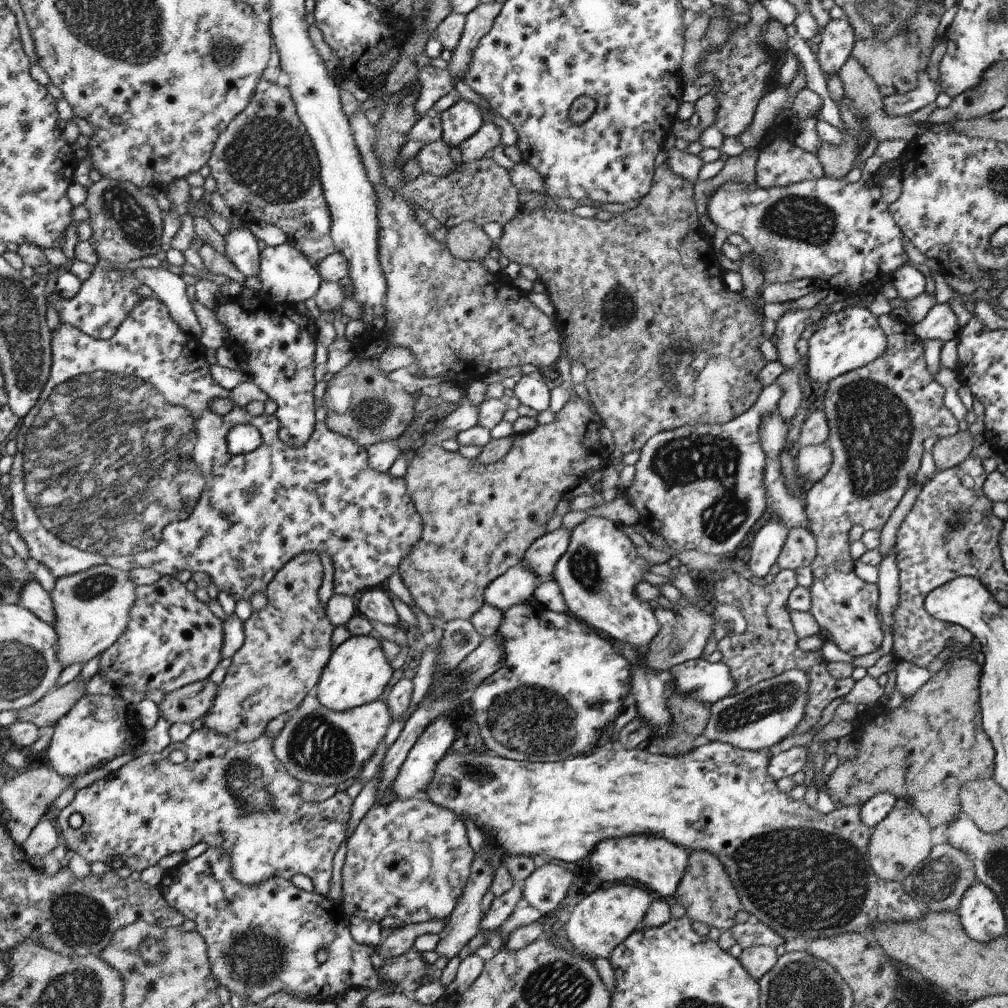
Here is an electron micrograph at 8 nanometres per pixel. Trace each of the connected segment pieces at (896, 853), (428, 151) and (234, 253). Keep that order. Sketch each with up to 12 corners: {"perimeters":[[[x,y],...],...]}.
{"perimeters":[[[910,805],[873,829],[866,859],[902,883],[933,855],[930,822]],[[442,140],[424,144],[415,158],[423,174],[447,177],[457,165]],[[249,228],[231,229],[226,254],[245,277],[260,274],[260,250]]]}

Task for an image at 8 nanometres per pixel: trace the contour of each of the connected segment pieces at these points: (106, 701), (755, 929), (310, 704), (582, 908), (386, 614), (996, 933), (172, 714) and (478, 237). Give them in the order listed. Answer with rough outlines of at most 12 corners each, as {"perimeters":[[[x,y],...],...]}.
{"perimeters":[[[84,695],[41,761],[64,778],[132,753],[121,697]],[[761,921],[736,924],[732,937],[742,949],[765,945],[776,949],[786,940]],[[311,693],[276,736],[296,780],[358,776],[392,720],[380,700],[348,712]],[[614,884],[574,902],[568,940],[587,959],[640,928],[648,890]],[[368,588],[358,610],[368,621],[398,626],[390,598],[380,588]],[[970,886],[956,911],[976,942],[1007,935],[996,894]],[[209,679],[164,694],[157,706],[172,723],[192,723],[214,706]],[[469,221],[448,229],[445,245],[456,259],[483,261],[495,248]]]}

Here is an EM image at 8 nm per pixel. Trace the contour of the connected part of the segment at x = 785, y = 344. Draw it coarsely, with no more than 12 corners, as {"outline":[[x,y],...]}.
{"outline":[[790,309],[776,321],[776,348],[784,371],[803,362],[796,342],[810,318],[823,312]]}

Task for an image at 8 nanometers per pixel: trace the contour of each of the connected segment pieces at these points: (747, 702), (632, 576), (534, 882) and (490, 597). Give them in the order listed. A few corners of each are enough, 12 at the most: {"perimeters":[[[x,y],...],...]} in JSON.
{"perimeters":[[[794,668],[712,703],[702,735],[762,751],[804,720]],[[613,521],[572,530],[553,581],[617,646],[660,630],[636,596],[650,564]],[[547,860],[524,880],[522,897],[543,915],[568,895],[572,872]],[[524,562],[500,574],[484,603],[506,611],[530,602],[538,574]]]}

